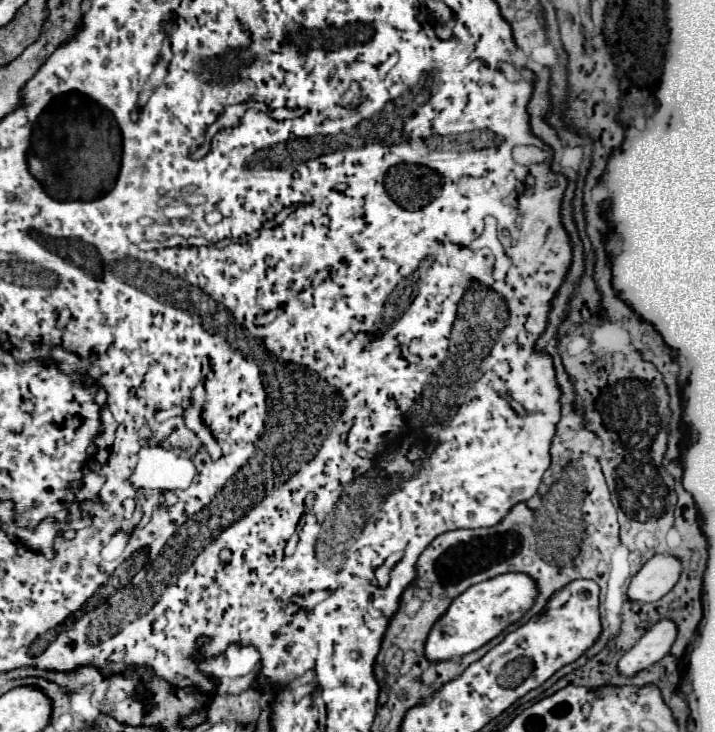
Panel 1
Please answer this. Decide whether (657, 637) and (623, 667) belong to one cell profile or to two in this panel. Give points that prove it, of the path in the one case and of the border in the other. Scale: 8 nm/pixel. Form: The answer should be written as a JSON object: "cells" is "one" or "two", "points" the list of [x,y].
{"cells":"one","points":[[640,653]]}

